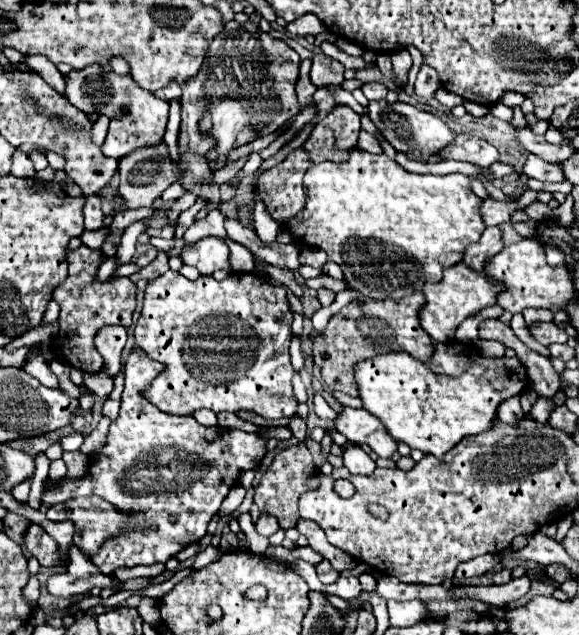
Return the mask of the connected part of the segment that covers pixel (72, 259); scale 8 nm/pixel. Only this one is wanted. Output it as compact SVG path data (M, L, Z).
M80 246L76 250L66 252L68 260L68 276L62 284L54 288L52 298L60 304L60 330L54 338L54 354L58 360L82 370L82 372L100 372L104 366L102 356L94 348L96 332L106 324L124 324L130 326L132 312L136 308L136 284L130 278L108 278L104 282L96 280L98 266L104 260L102 250L92 250L88 246Z

